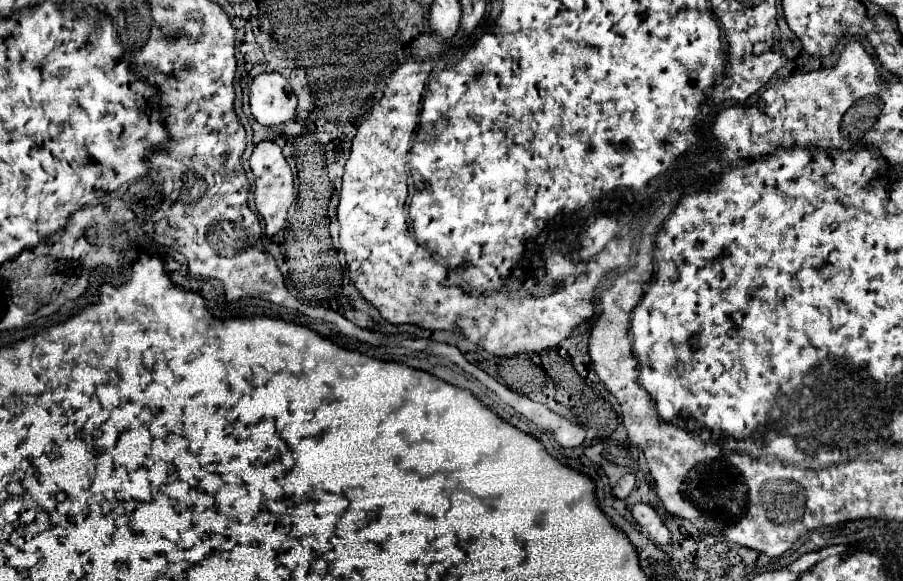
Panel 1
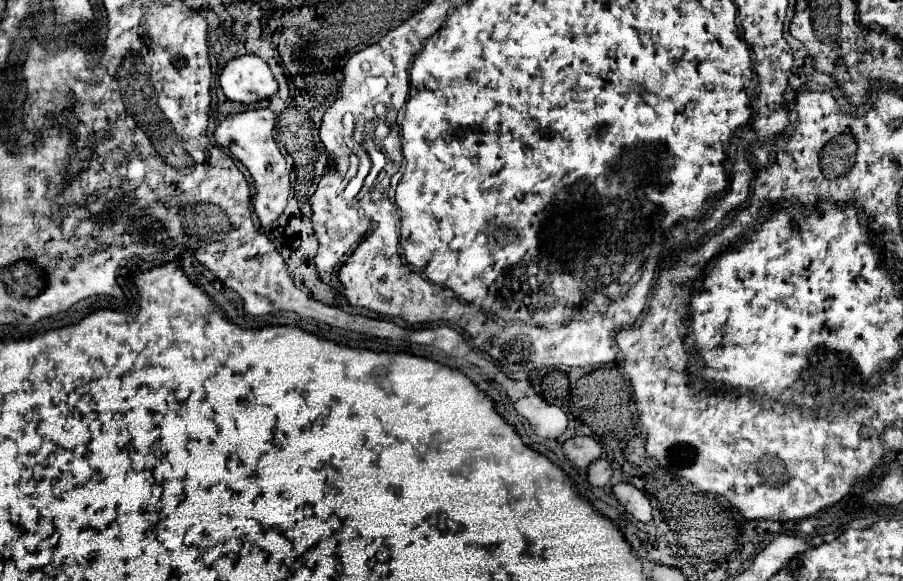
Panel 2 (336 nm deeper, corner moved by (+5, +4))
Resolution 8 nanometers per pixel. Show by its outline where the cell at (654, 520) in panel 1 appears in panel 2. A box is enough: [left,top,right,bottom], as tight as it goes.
[613,484,653,522]

